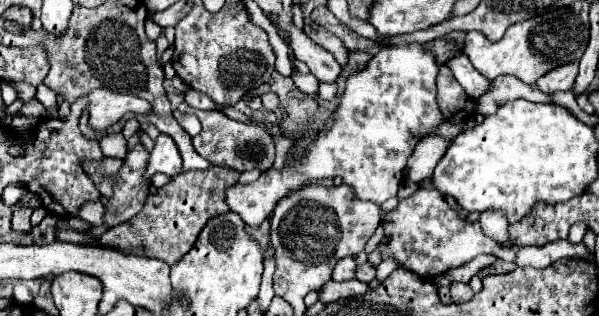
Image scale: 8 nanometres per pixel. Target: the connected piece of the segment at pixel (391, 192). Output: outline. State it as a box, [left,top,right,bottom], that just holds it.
[225,44,443,226]

